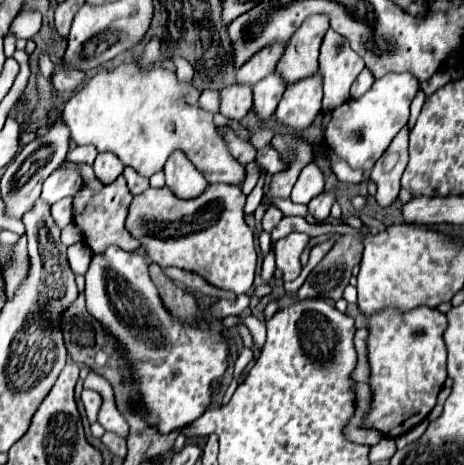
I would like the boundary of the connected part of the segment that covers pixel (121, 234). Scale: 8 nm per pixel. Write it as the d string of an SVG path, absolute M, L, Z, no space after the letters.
M70 161L61 163L61 167L73 167L83 175L83 185L77 191L77 197L73 199L73 221L79 225L79 229L83 231L85 243L95 251L95 253L103 253L107 245L117 245L125 251L135 251L139 247L139 241L133 239L129 235L129 231L125 229L125 217L127 217L127 207L133 199L125 177L117 177L117 181L109 183L109 185L101 185L101 181L97 181L97 177L93 177L93 167L91 165L75 165Z

